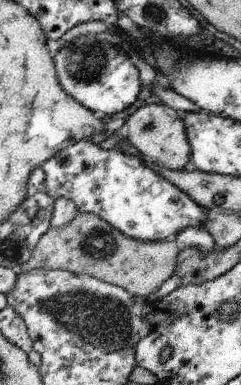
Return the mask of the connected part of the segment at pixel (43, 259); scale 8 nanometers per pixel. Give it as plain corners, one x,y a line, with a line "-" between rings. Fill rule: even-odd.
78,212
77,217
65,227
50,227
37,242
29,261
23,263
18,271
25,273
31,269
69,270
77,275
89,275
122,287
132,296
146,299
174,274
179,252
174,239
137,241
123,235
94,213

